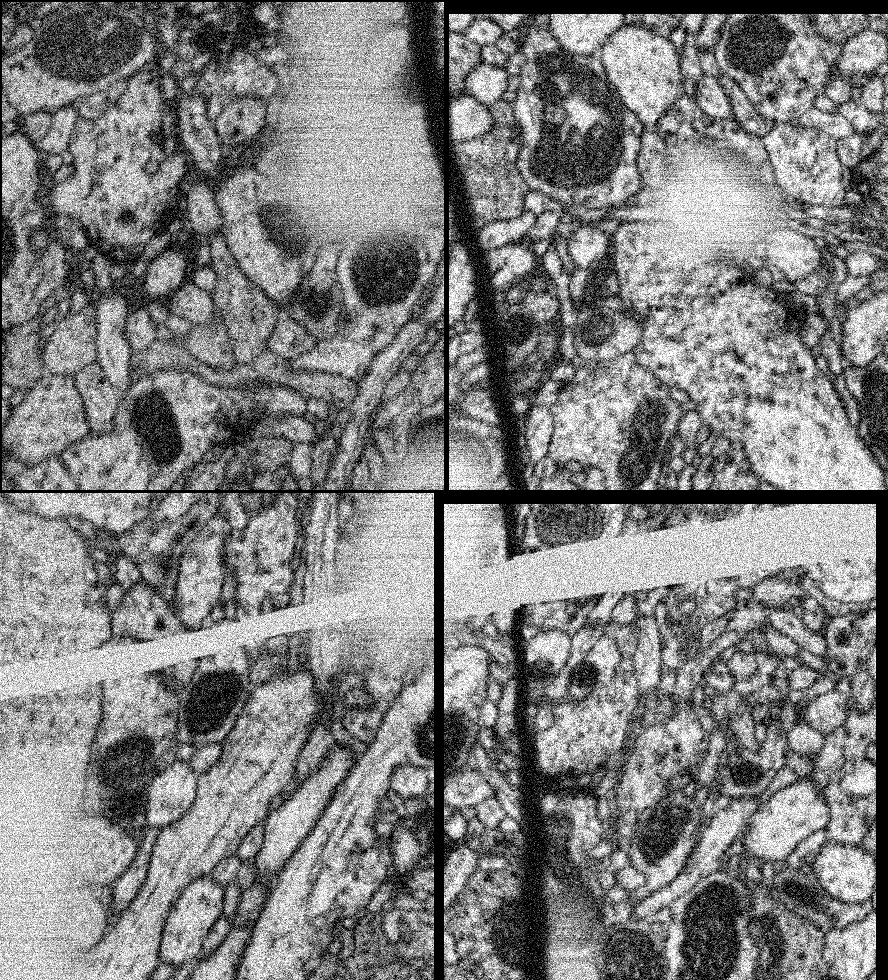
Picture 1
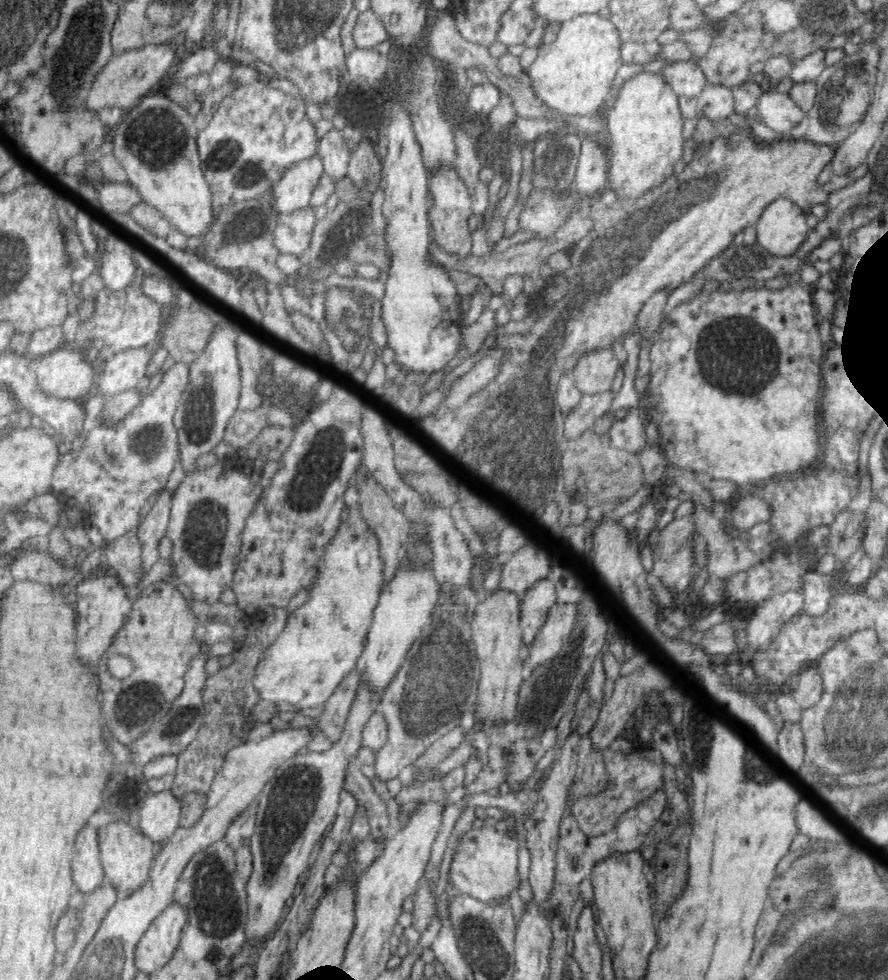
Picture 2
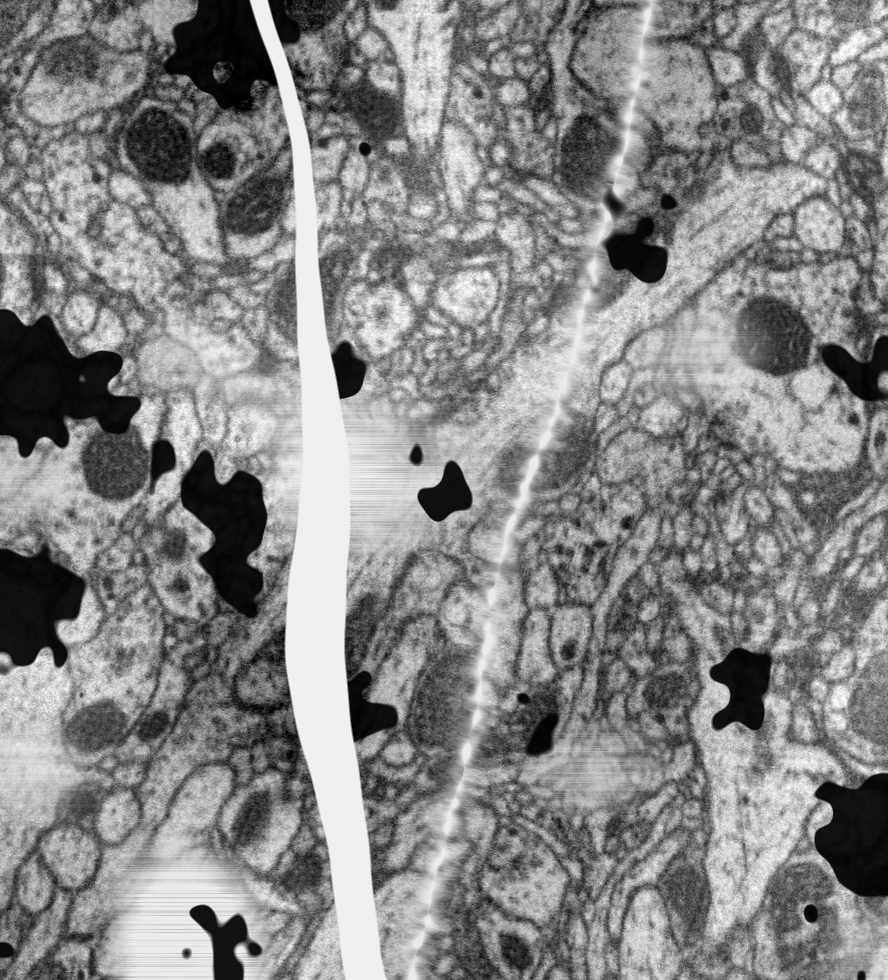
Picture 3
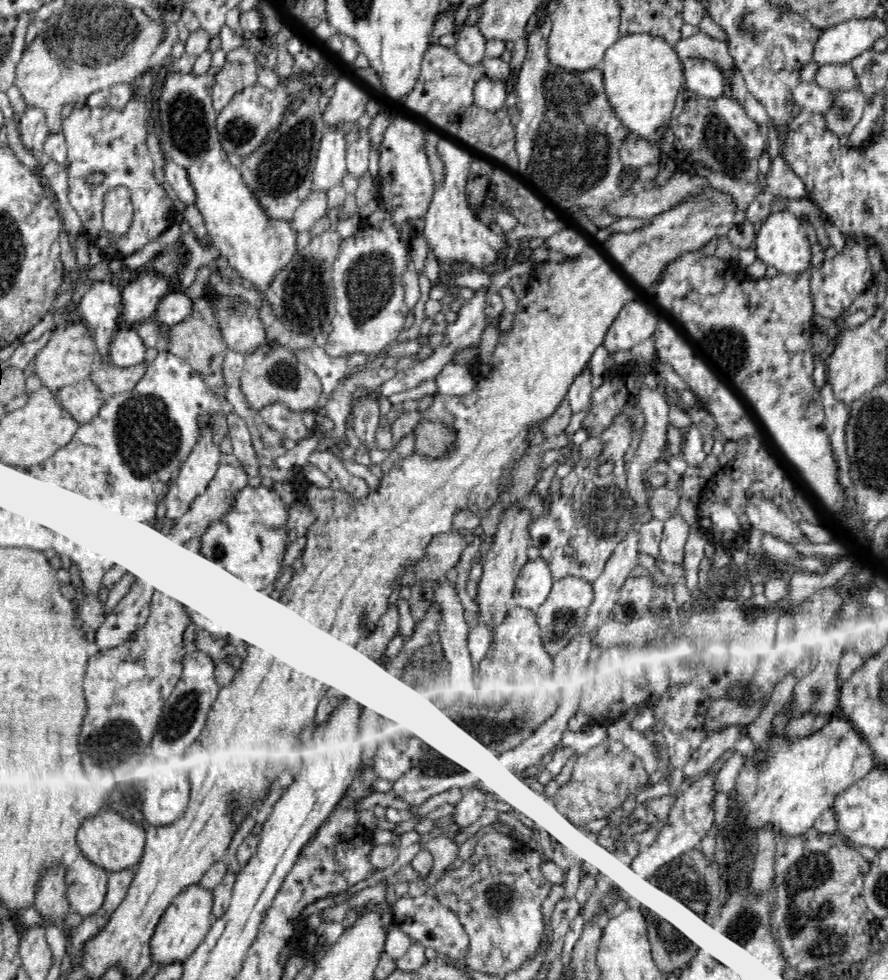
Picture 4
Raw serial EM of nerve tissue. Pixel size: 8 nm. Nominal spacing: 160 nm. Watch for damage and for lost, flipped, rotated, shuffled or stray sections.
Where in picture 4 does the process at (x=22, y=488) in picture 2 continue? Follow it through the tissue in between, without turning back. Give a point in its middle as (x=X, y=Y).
(x=25, y=438)

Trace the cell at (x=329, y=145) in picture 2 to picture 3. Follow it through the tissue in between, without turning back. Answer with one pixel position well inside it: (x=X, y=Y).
(x=355, y=172)

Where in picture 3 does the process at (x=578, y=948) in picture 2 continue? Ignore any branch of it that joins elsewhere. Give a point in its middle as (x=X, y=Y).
(x=647, y=873)

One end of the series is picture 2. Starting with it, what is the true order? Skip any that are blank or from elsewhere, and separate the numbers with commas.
2, 3, 4, 1

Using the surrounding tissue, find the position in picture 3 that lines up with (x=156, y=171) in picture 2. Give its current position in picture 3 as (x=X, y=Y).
(x=150, y=166)

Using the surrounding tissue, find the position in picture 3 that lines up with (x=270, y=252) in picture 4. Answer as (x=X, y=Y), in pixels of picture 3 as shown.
(x=254, y=276)

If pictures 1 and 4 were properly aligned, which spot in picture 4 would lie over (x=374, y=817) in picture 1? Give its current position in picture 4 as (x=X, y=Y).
(x=367, y=810)

